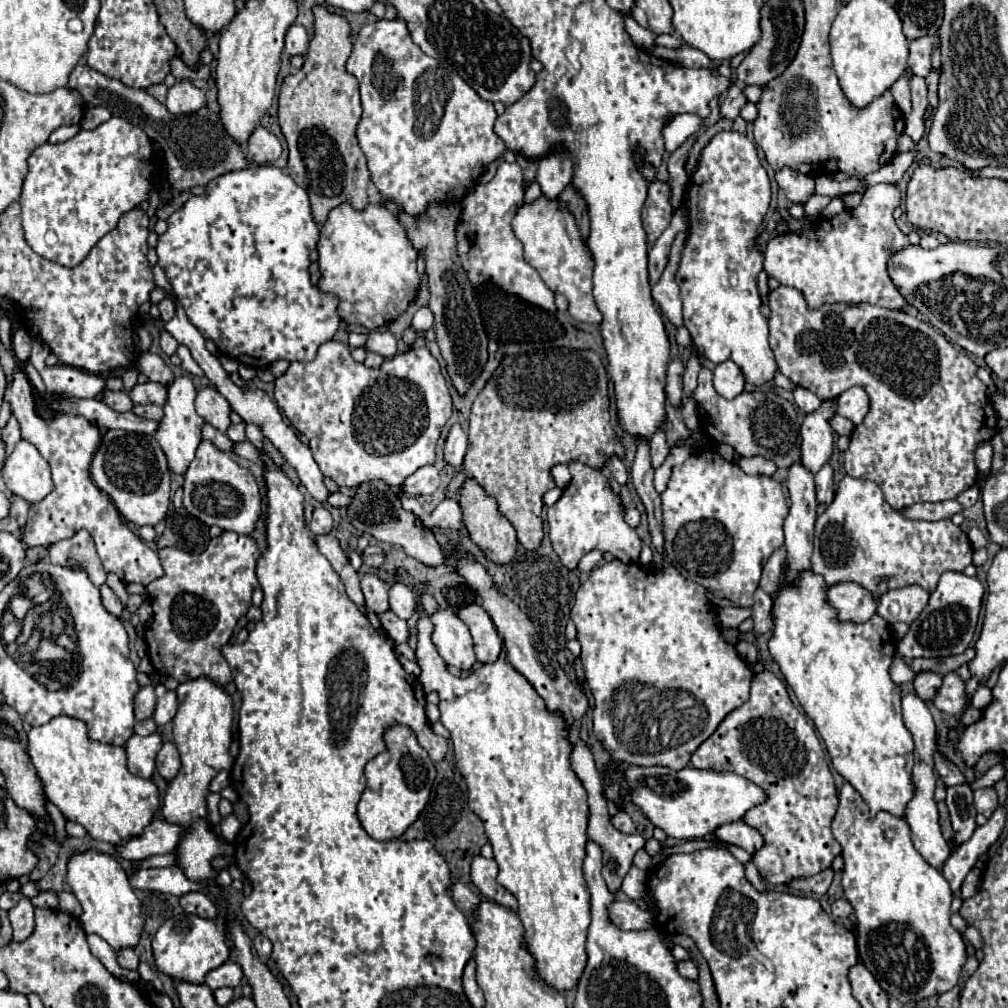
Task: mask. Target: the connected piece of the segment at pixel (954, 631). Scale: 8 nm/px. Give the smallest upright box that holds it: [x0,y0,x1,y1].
[897,572,985,660]

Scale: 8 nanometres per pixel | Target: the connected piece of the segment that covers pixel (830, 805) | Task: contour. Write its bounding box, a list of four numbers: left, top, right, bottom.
[691,670,841,886]

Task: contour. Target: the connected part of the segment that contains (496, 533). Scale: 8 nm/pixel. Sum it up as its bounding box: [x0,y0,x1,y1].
[459,480,517,566]

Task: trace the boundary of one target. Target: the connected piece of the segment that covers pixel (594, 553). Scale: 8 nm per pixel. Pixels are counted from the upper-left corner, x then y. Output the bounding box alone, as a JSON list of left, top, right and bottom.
[579,550,603,572]

